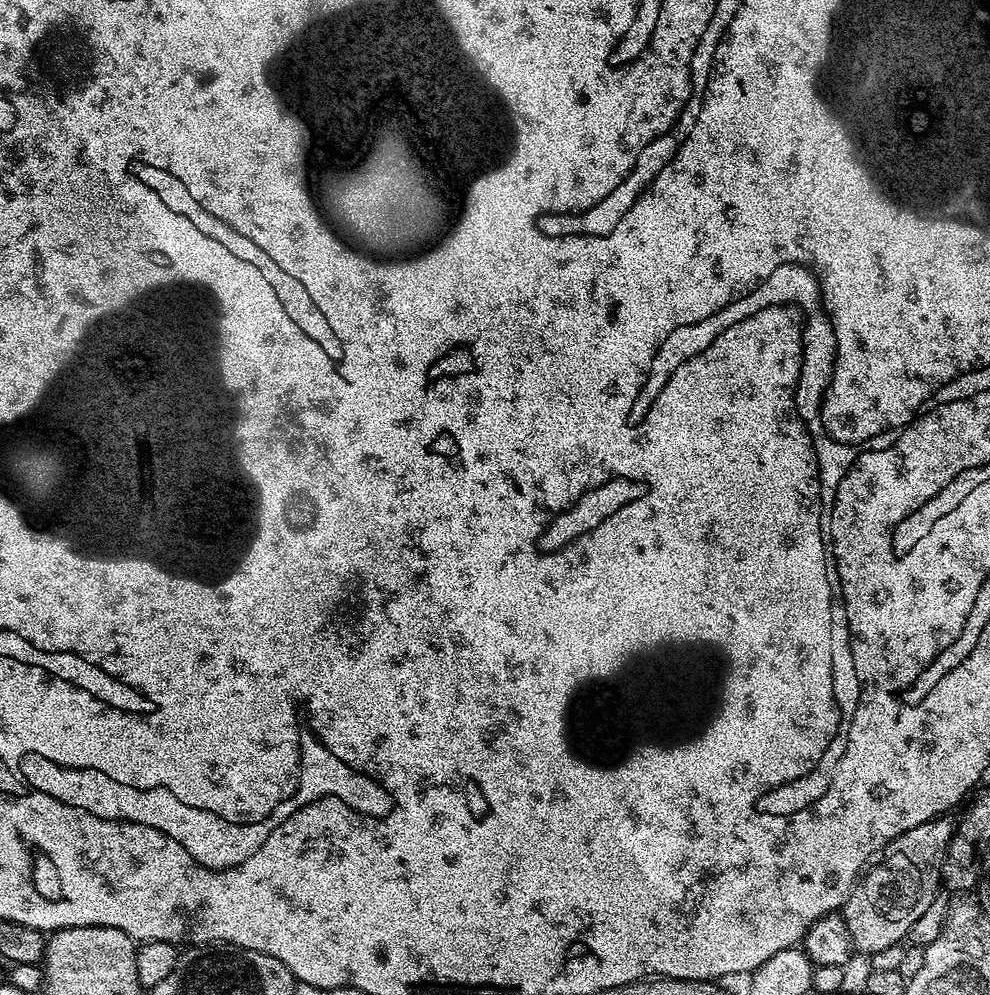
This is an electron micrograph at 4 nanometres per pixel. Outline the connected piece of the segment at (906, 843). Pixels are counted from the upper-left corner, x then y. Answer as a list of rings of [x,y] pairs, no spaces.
[[[951,815],[930,818],[930,822],[922,822],[922,826],[906,830],[906,834],[898,834],[898,838],[882,849],[878,859],[864,869],[842,909],[857,953],[871,954],[907,941],[910,926],[918,922],[918,917],[941,891],[940,867],[957,827],[957,821]]]

